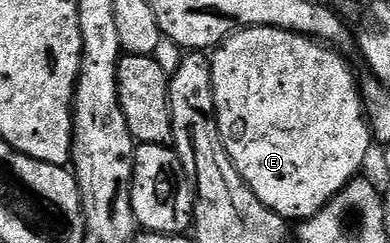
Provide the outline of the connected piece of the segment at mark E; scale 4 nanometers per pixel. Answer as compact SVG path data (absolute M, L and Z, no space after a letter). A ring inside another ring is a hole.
M258 27L242 28L232 33L217 45L211 56L213 101L217 111L217 129L221 135L221 141L225 144L225 149L235 170L239 170L243 182L247 182L247 186L251 186L255 198L259 198L259 202L263 202L263 206L267 206L272 212L282 216L286 222L309 220L315 214L319 214L319 210L323 210L323 206L327 206L327 202L331 202L331 198L335 194L339 194L339 190L343 190L343 186L347 186L350 180L360 173L357 171L364 166L365 159L369 156L371 133L359 95L359 84L355 76L353 80L348 66L340 58L342 59L332 47L322 44L319 40L313 40L310 36L301 36L297 32L288 32L282 28Z

